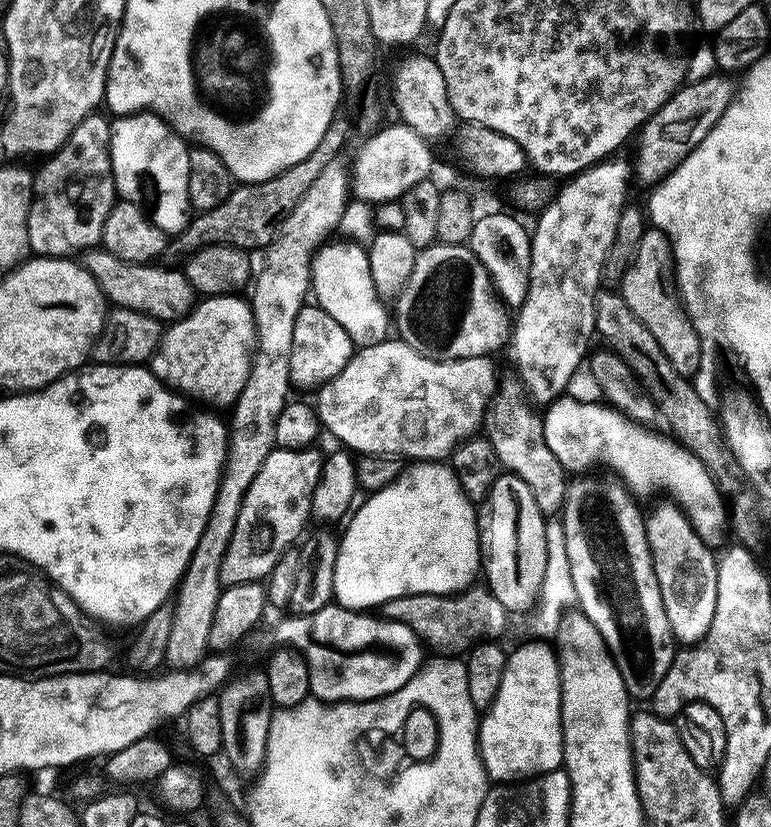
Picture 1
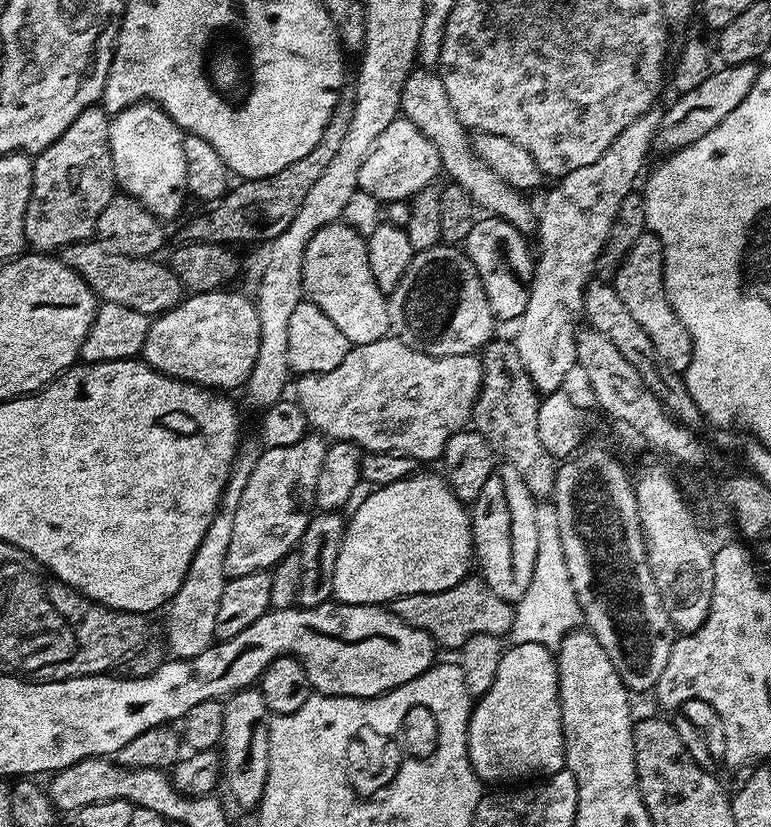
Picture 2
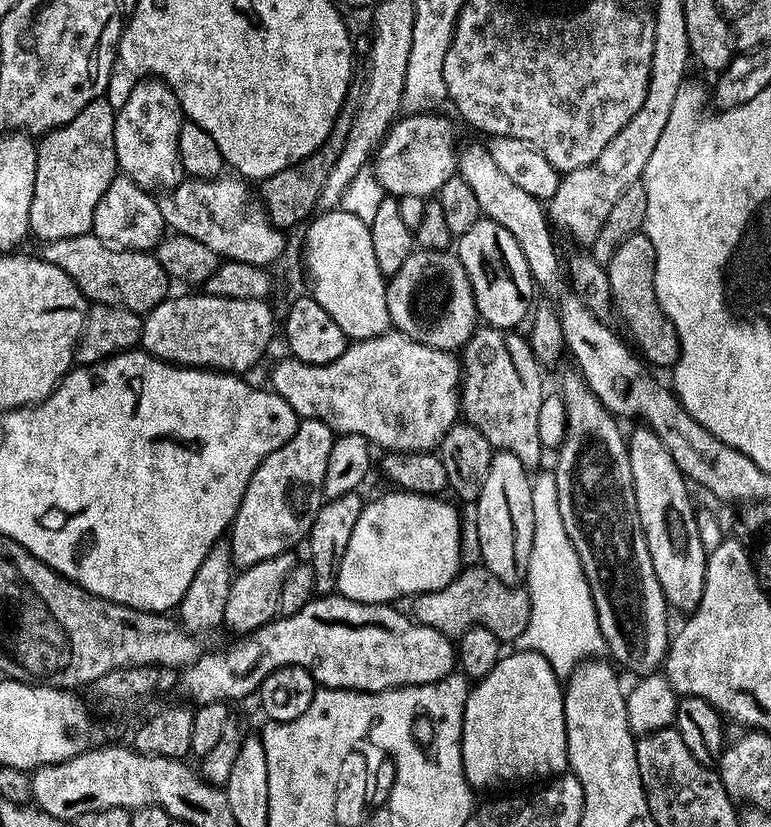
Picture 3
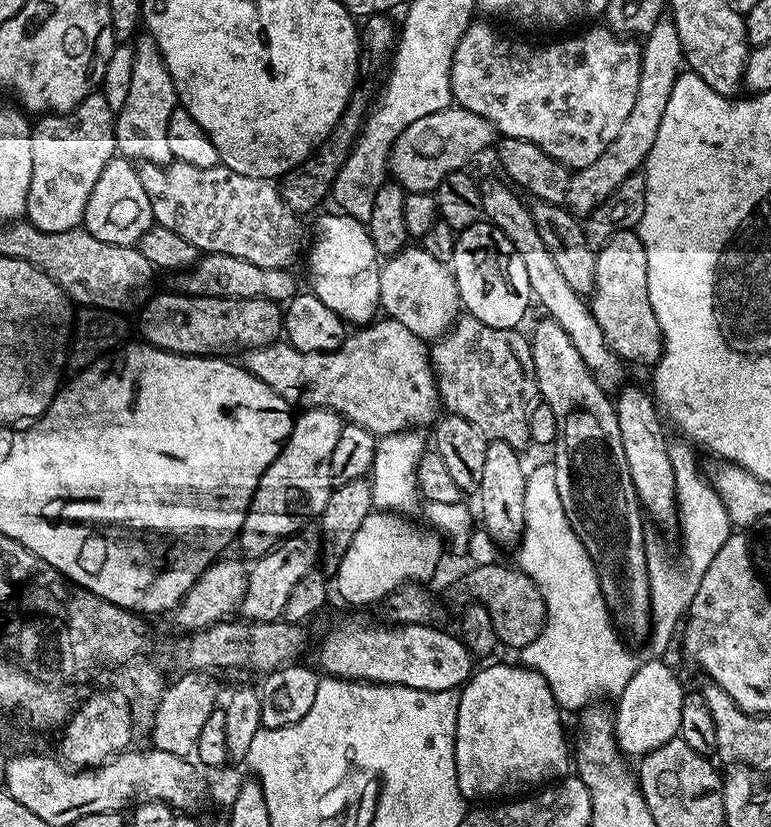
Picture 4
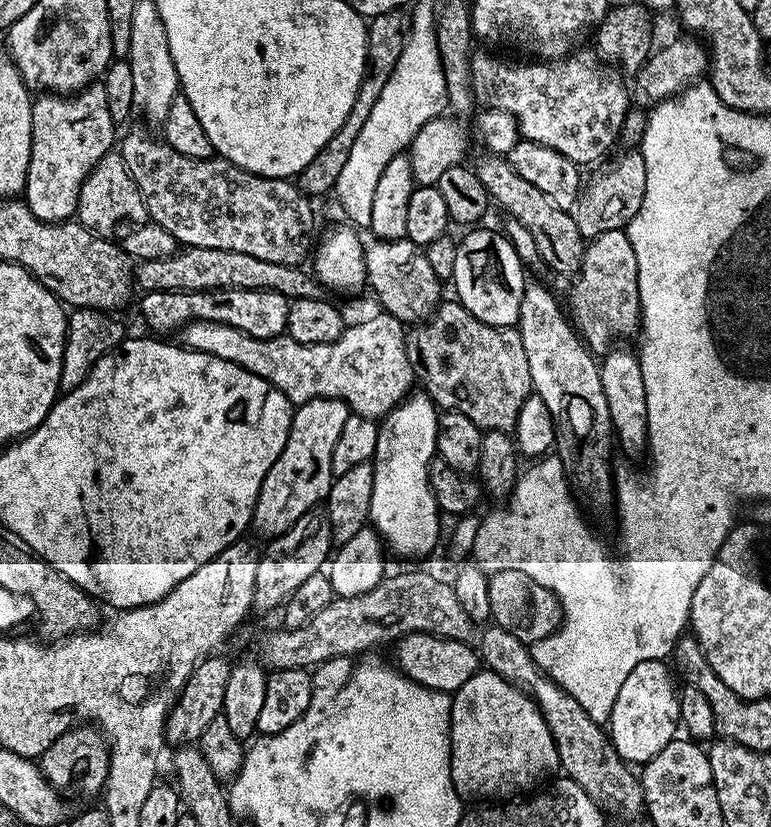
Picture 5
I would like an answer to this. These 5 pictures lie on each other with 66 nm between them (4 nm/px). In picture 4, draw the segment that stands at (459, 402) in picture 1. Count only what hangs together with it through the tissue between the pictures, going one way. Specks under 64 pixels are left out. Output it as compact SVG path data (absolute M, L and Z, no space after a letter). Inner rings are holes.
M391 318L383 319L361 327L361 332L356 332L353 336L352 333L345 335L344 344L333 352L303 352L293 344L277 342L251 349L242 364L259 380L266 382L266 386L274 390L293 409L327 408L330 412L338 413L347 423L370 430L377 438L415 429L422 426L420 424L431 425L438 416L438 389L429 345L410 330L406 330L402 322Z

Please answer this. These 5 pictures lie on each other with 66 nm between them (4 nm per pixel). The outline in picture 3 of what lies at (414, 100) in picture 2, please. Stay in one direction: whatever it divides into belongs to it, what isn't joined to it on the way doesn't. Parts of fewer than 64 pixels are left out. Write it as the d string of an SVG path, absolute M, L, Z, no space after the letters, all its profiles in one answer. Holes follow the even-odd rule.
M483 143L468 144L459 149L458 174L466 178L466 183L474 189L481 213L487 219L498 222L498 226L506 226L506 230L514 234L514 242L518 242L518 246L522 246L522 254L526 254L526 266L530 266L533 281L548 292L558 291L560 280L562 284L562 268L560 272L560 256L552 241L554 228L545 205L538 198L526 194L526 190L521 190L511 178L506 178Z

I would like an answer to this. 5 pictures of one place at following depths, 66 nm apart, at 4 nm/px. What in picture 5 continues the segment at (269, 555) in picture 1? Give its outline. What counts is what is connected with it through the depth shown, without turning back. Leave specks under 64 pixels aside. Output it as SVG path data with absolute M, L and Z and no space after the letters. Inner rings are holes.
M311 400L299 405L292 413L292 425L286 446L282 454L270 466L266 478L262 482L262 490L258 494L256 509L252 515L251 531L260 536L275 538L280 536L298 518L313 511L319 502L327 501L328 491L334 479L332 459L334 458L334 442L338 442L338 434L342 434L342 426L346 426L346 418L350 409L343 400Z

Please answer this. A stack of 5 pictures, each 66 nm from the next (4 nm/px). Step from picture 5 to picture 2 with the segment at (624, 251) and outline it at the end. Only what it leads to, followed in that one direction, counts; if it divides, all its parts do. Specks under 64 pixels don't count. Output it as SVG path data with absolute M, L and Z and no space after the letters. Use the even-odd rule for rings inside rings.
M645 230L639 240L629 248L624 261L616 271L614 281L622 302L626 304L635 321L654 344L663 363L683 374L692 361L692 339L678 314L668 301L668 291L664 288L664 247L651 230Z

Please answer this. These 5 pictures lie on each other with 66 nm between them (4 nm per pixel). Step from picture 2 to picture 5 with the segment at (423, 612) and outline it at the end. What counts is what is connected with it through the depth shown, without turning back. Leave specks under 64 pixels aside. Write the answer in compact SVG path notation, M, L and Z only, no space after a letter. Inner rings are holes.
M502 570L489 575L488 585L492 620L502 630L510 630L510 634L514 634L514 638L523 644L534 645L560 628L564 612L558 598L549 588L534 582L530 574L522 574L522 570Z

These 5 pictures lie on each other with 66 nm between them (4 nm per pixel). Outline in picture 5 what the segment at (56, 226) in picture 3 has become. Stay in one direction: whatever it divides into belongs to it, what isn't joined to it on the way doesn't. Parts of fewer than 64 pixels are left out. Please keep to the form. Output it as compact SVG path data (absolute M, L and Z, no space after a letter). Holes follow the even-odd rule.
M102 90L40 94L33 99L30 166L22 196L39 220L58 224L71 221L77 215L82 182L92 173L92 167L113 151L118 140L116 128L117 121L110 118Z

